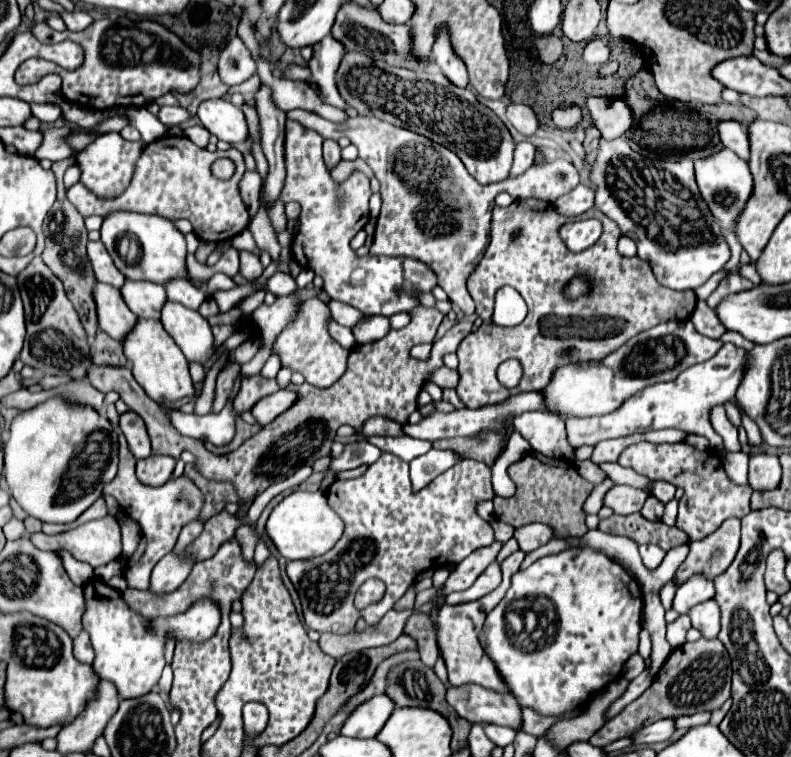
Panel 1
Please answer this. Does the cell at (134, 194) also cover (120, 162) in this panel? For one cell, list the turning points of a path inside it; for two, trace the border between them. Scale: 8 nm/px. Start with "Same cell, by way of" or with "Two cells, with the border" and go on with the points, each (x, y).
Two cells, with the border (89, 190), (100, 199), (115, 199), (117, 196), (122, 196), (124, 189), (131, 185), (139, 158), (142, 156), (146, 145)

